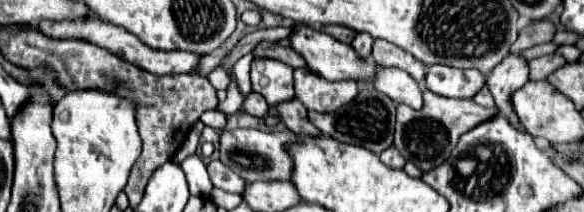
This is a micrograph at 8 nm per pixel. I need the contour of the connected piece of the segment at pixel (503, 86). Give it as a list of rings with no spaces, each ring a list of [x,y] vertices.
[[[511,53],[509,57],[505,57],[503,63],[499,63],[487,75],[487,81],[485,81],[491,95],[495,97],[495,105],[499,107],[499,111],[503,115],[507,115],[511,125],[515,125],[517,129],[521,129],[521,127],[519,127],[519,121],[515,121],[515,113],[511,109],[511,99],[509,97],[515,89],[523,87],[527,81],[529,81],[527,59],[517,55],[517,53]]]

